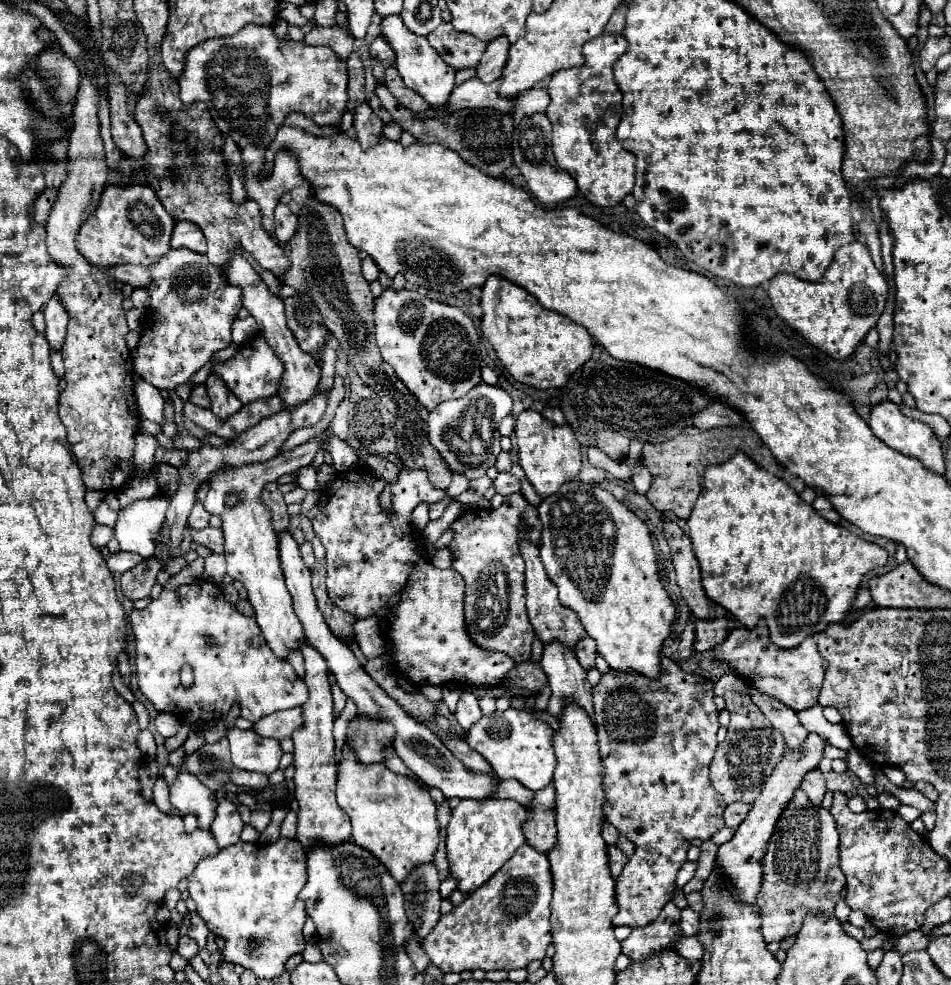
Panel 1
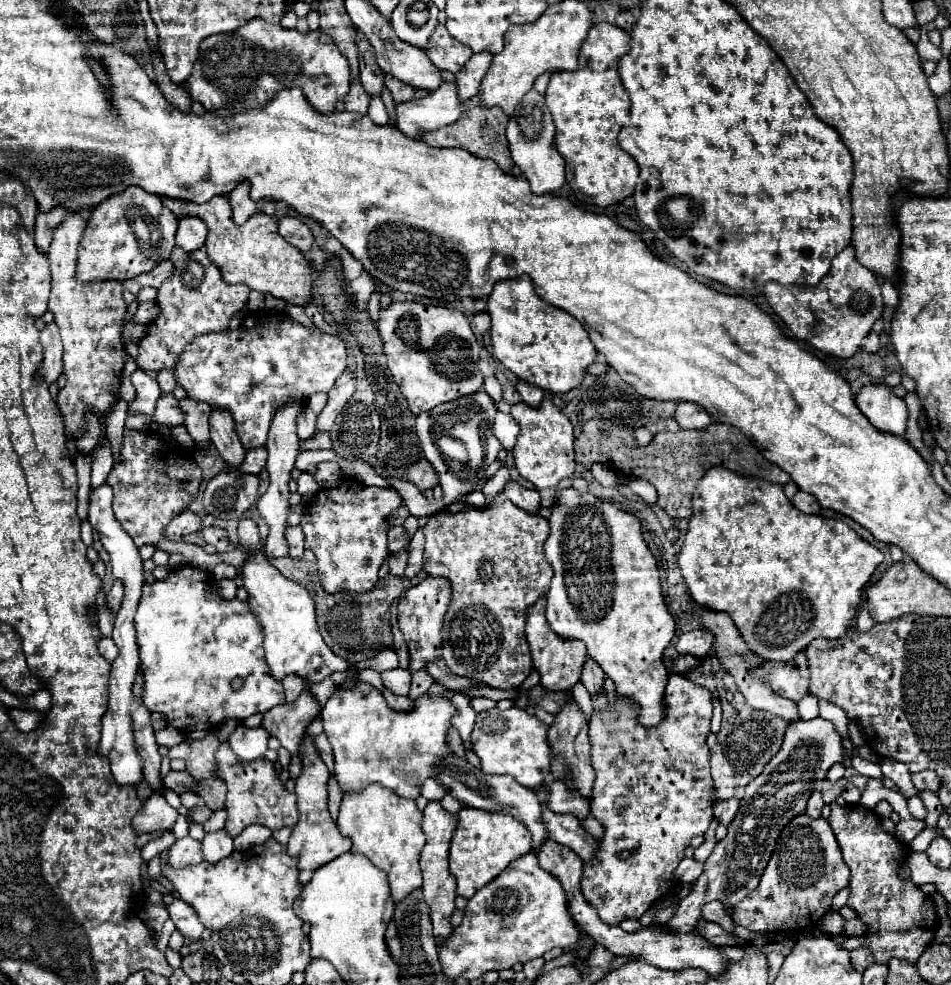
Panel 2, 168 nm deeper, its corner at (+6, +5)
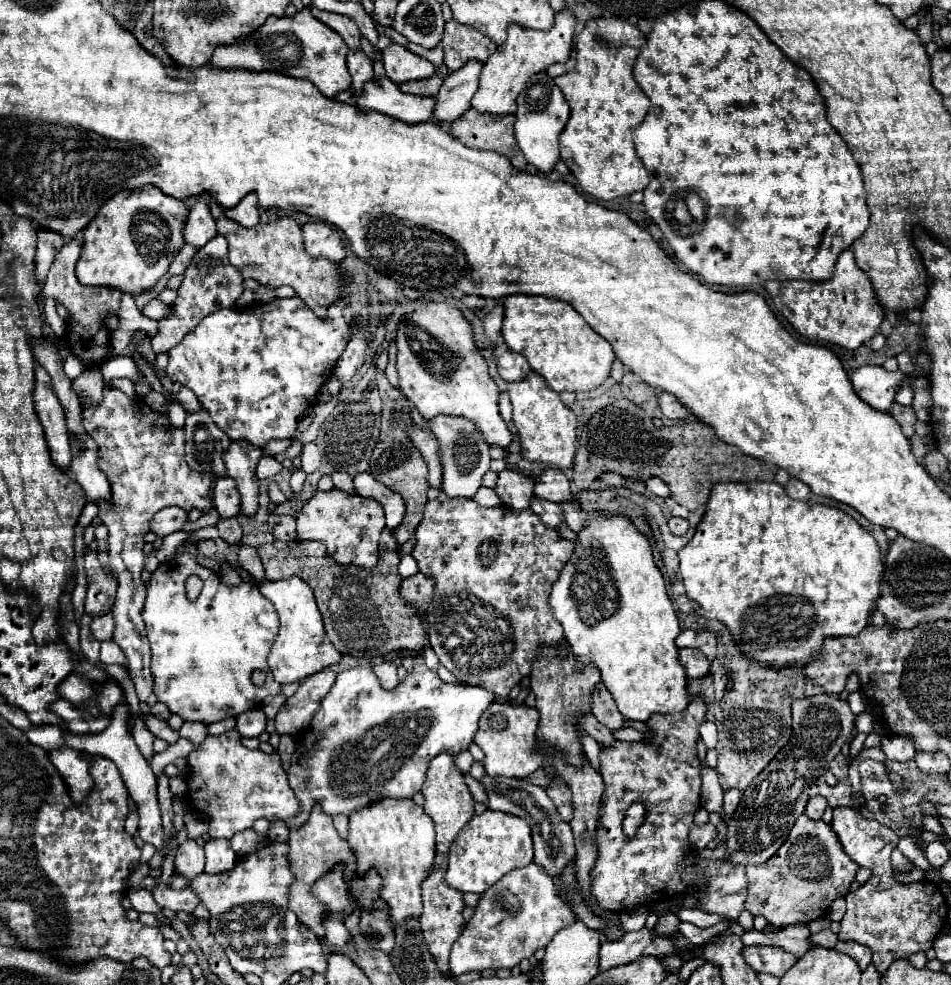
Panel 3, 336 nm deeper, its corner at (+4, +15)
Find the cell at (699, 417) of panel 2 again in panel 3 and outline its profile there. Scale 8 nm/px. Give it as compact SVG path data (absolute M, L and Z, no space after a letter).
M659 393L659 407L661 407L663 415L669 417L669 419L673 419L673 421L679 421L679 419L689 421L693 417L689 413L689 409L683 403L679 403L679 399L671 397L669 393Z

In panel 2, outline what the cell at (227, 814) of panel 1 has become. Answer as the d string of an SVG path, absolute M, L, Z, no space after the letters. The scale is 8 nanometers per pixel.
M225 831L207 833L203 839L203 859L207 863L219 863L221 859L229 857L233 853L233 839L225 835Z

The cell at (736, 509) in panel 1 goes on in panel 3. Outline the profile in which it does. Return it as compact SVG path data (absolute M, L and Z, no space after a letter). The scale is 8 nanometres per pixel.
M777 481L715 484L711 489L711 497L707 501L705 513L697 525L693 539L679 551L679 561L681 561L681 575L683 575L687 597L699 605L699 613L703 617L715 617L723 621L729 627L733 641L741 647L741 651L749 659L755 659L763 665L769 665L769 663L779 663L781 667L787 667L791 663L805 665L811 659L811 655L819 649L823 637L857 635L869 623L871 611L875 609L875 601L881 593L879 581L883 573L883 561L881 561L881 551L879 551L875 537L841 509L811 503L811 501L795 501L787 497L783 485L779 485Z

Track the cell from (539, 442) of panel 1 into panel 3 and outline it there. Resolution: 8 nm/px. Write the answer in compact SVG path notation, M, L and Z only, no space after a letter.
M533 371L529 373L529 377L525 381L511 383L507 393L513 403L513 423L519 433L521 455L531 463L543 463L543 465L549 465L555 469L569 469L573 465L573 457L575 457L575 449L577 449L577 419L575 419L575 413L559 399L559 393L549 389L549 385L545 385L545 379Z

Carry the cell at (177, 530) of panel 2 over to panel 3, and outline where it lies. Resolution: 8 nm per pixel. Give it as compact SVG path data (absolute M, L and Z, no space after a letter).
M167 507L167 509L161 509L159 513L155 513L155 517L151 521L151 531L157 533L159 537L165 537L175 531L181 531L185 527L185 523L187 523L187 511Z

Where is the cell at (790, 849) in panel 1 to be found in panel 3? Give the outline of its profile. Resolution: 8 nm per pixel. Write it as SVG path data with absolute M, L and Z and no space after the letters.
M801 815L787 841L779 851L759 867L747 867L747 899L745 909L751 915L763 915L775 927L787 927L795 923L809 923L825 917L831 903L837 897L845 897L847 889L857 873L857 865L843 853L839 839L825 821L811 821Z

